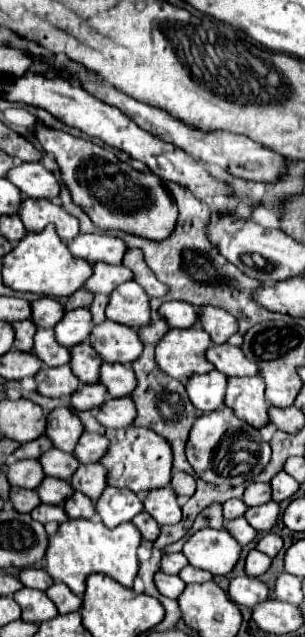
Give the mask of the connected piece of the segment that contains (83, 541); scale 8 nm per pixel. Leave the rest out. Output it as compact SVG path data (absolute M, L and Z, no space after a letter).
M70 518L68 522L62 522L54 536L48 536L48 548L46 548L46 572L54 578L64 582L72 592L78 596L84 594L84 582L90 574L100 572L122 586L130 588L136 572L138 572L138 558L136 548L140 546L142 536L140 530L132 522L118 524L116 528L106 528L100 520L88 520L88 518Z

